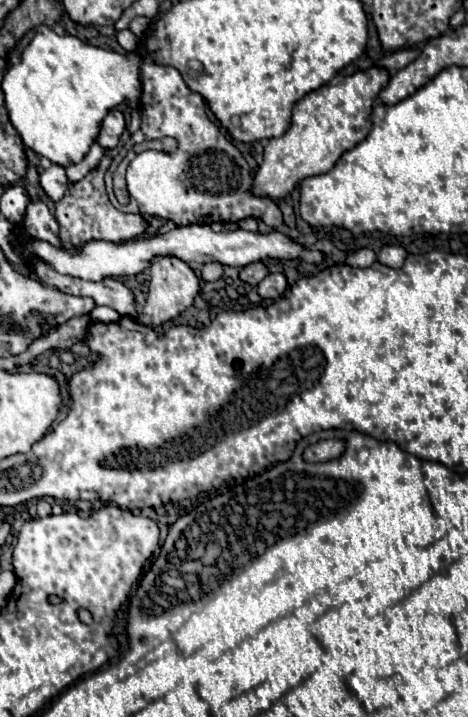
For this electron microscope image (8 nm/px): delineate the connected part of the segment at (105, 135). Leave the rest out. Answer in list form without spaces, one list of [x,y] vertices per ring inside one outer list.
[[[114,108],[112,112],[108,112],[108,116],[102,122],[98,144],[102,148],[114,148],[122,136],[122,132],[124,132],[124,116],[120,110]]]

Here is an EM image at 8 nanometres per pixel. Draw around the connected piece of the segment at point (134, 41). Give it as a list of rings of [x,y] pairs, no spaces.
[[[122,30],[118,32],[118,44],[124,48],[124,50],[136,50],[138,48],[138,38],[130,32],[130,30]]]

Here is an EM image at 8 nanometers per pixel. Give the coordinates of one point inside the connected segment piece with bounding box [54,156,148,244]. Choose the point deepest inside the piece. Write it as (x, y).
(85, 213)

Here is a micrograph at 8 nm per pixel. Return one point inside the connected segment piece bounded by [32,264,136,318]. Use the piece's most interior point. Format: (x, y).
(113, 293)

